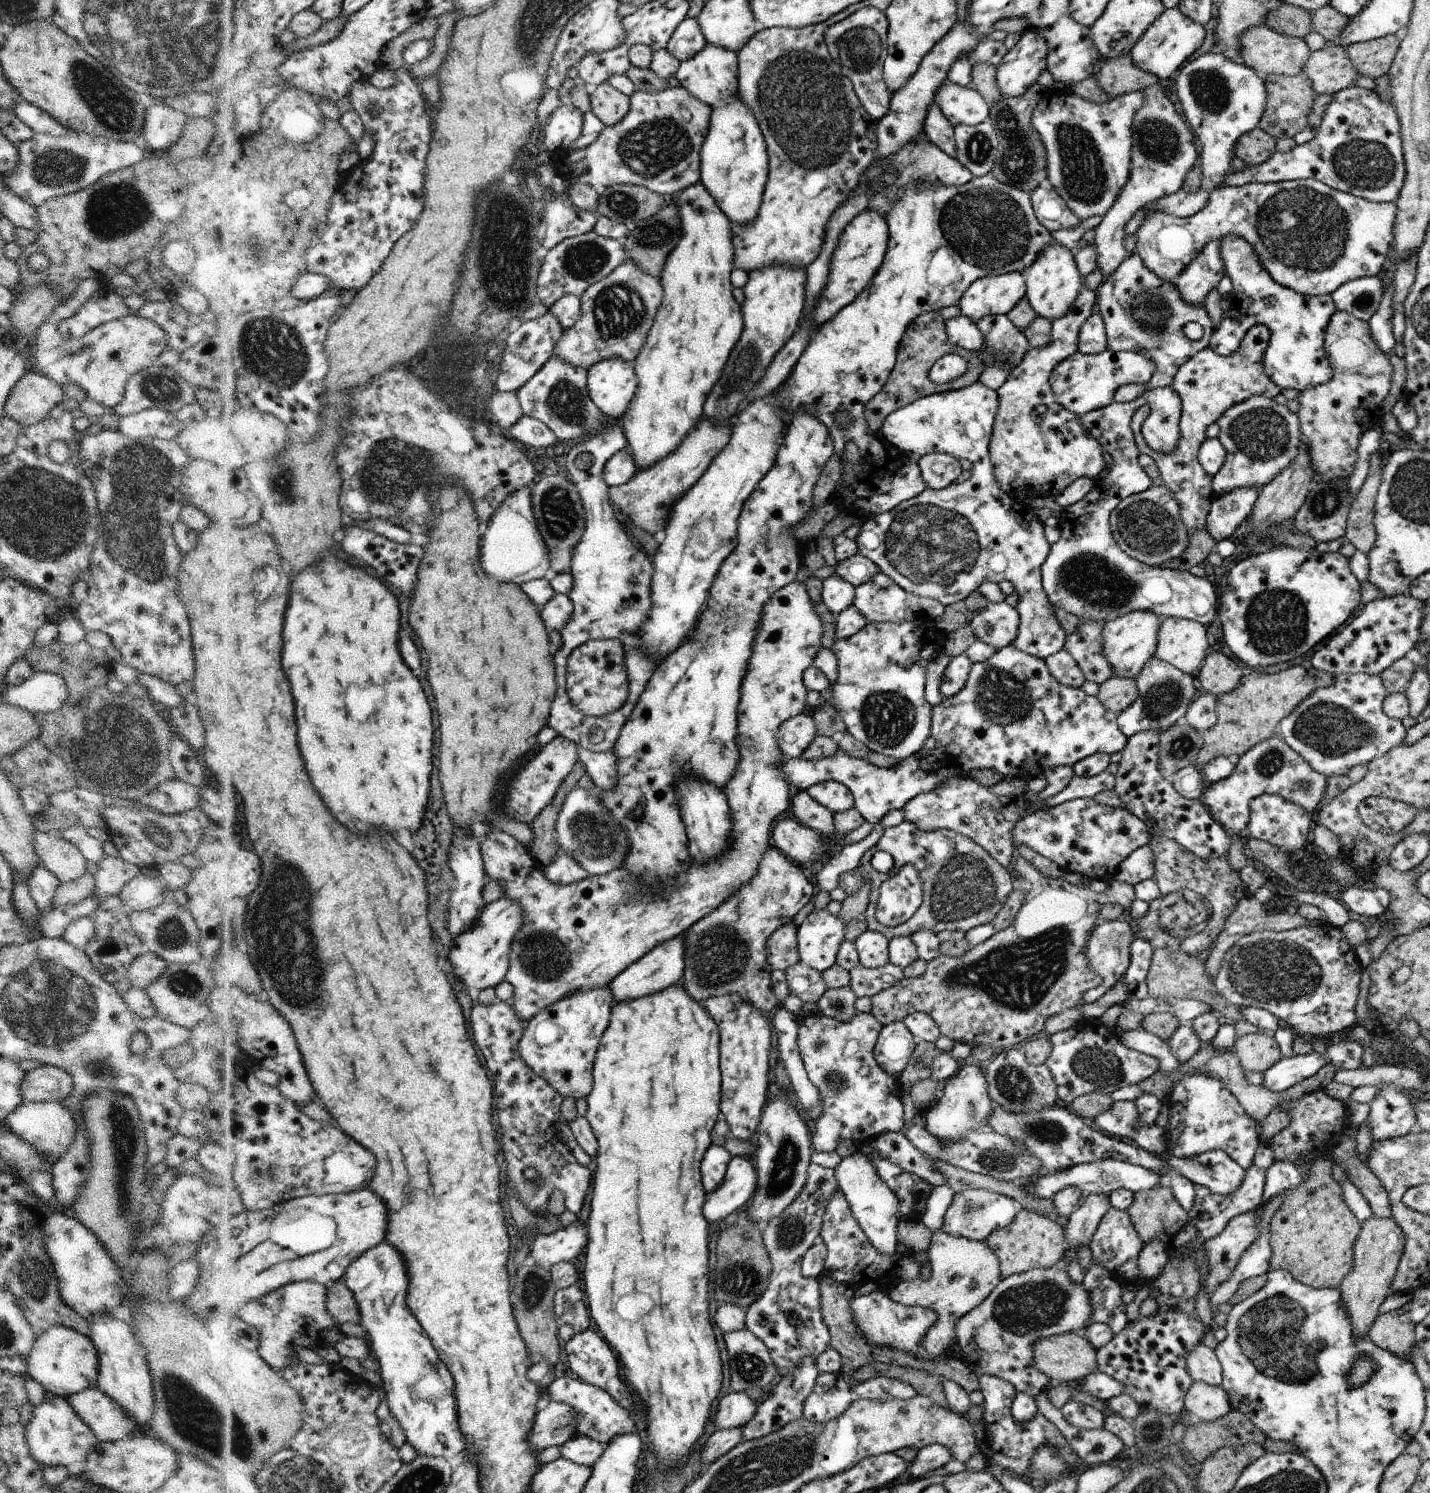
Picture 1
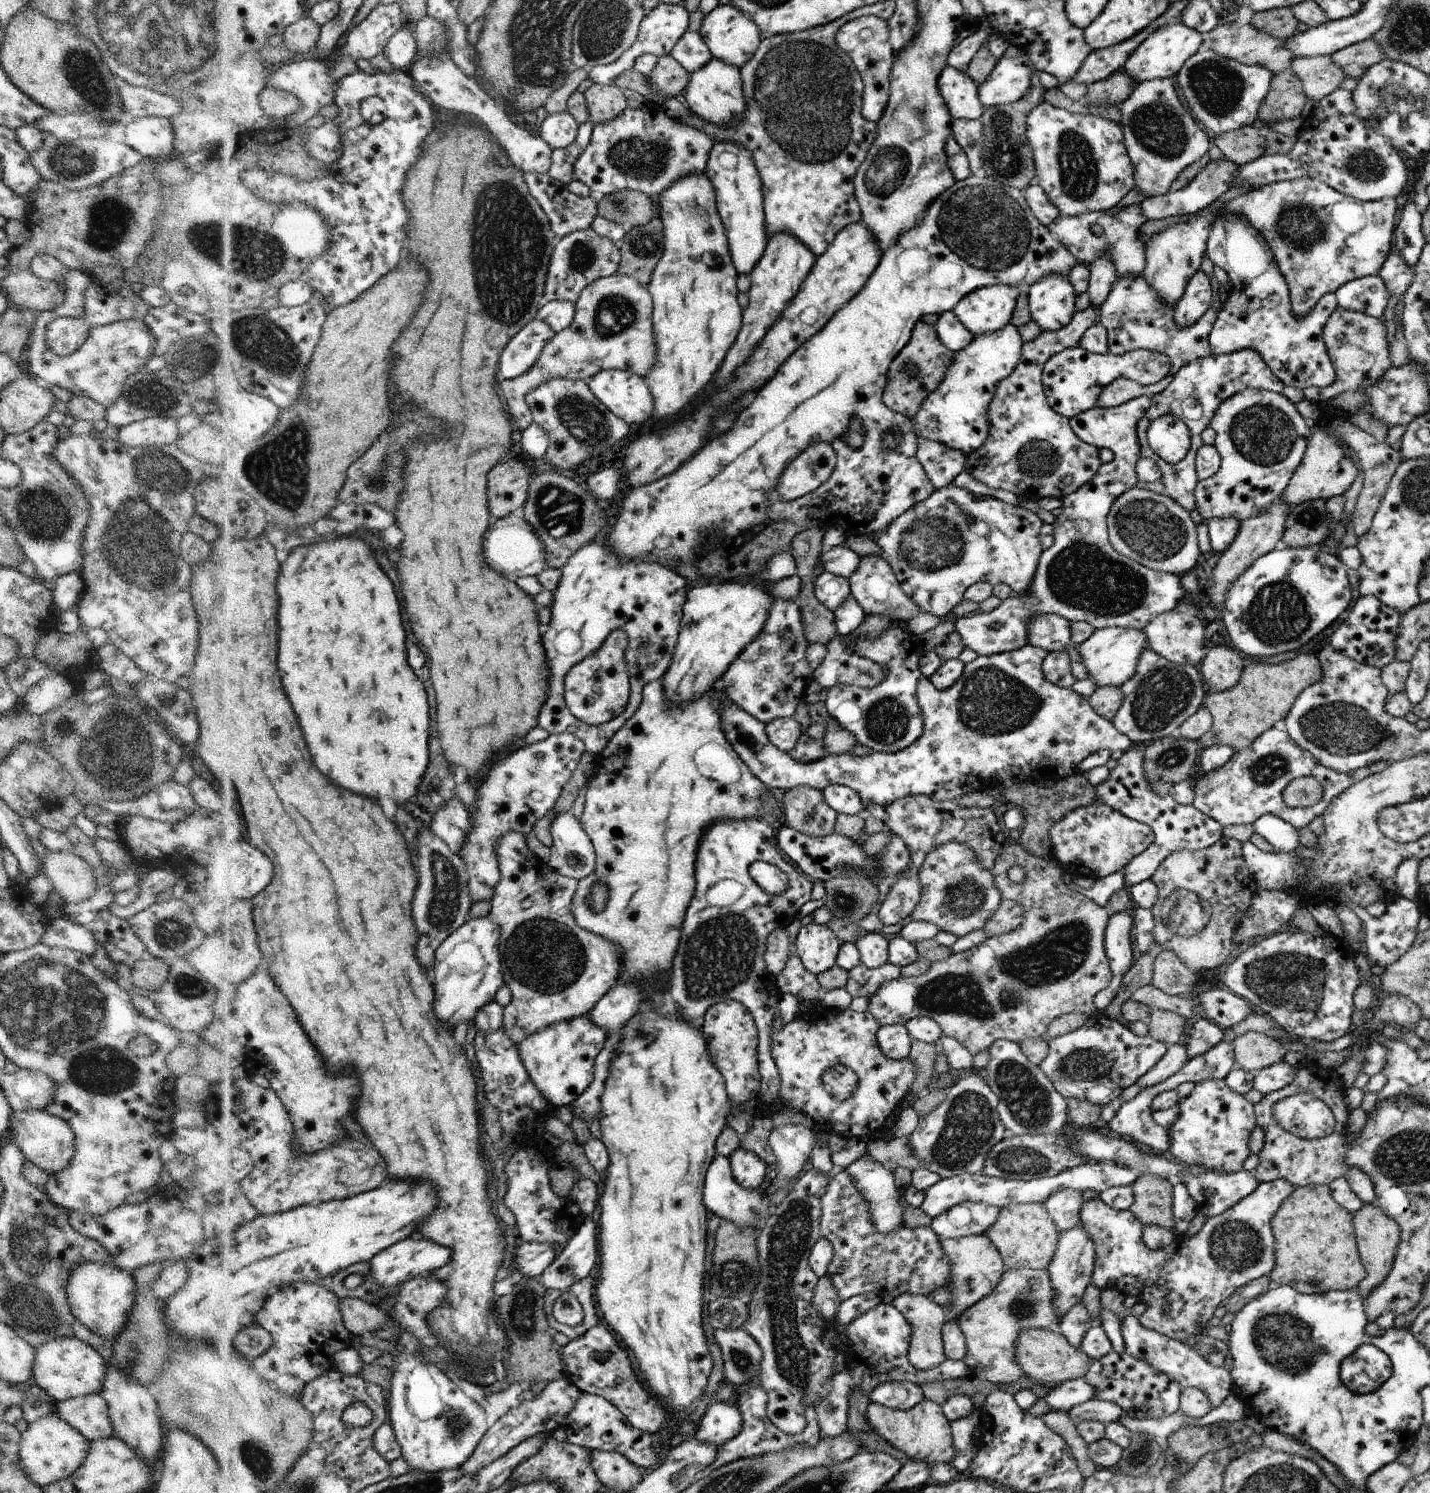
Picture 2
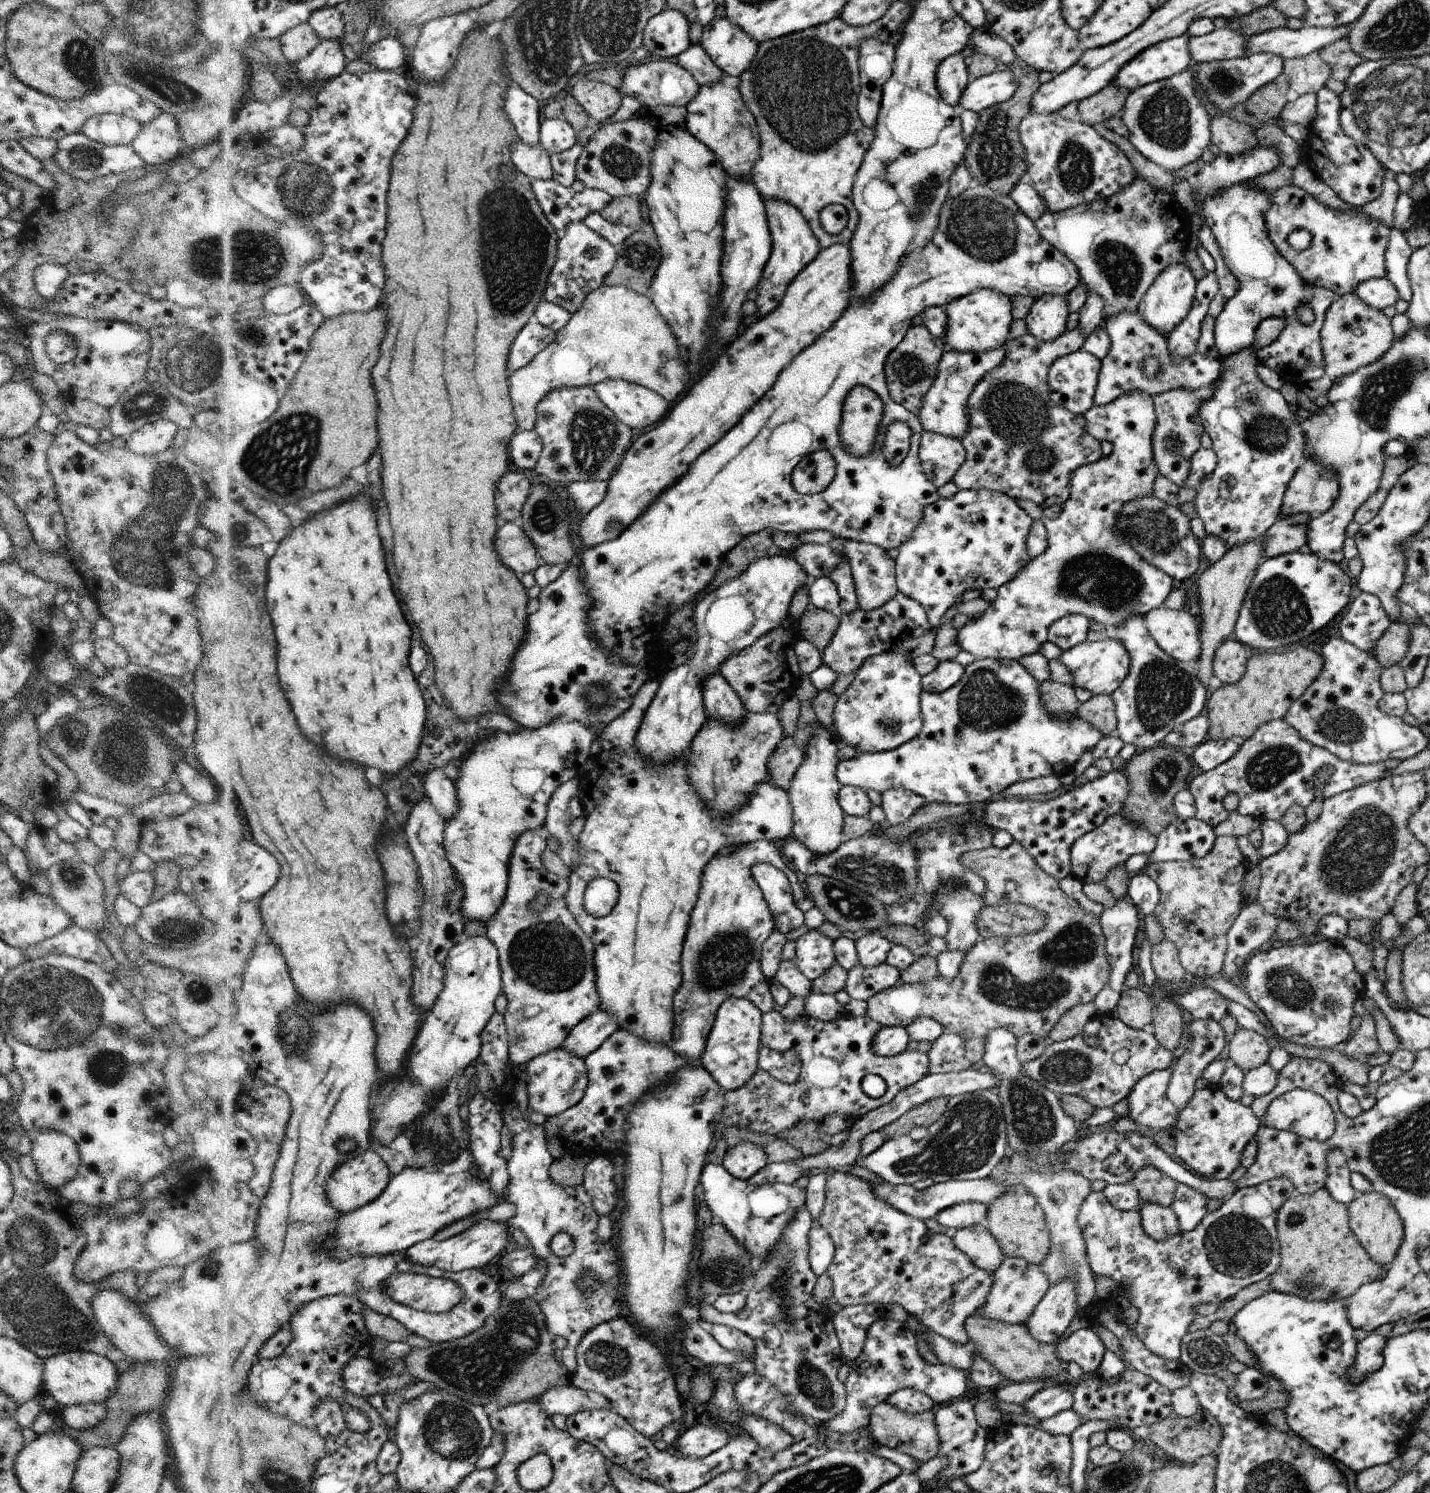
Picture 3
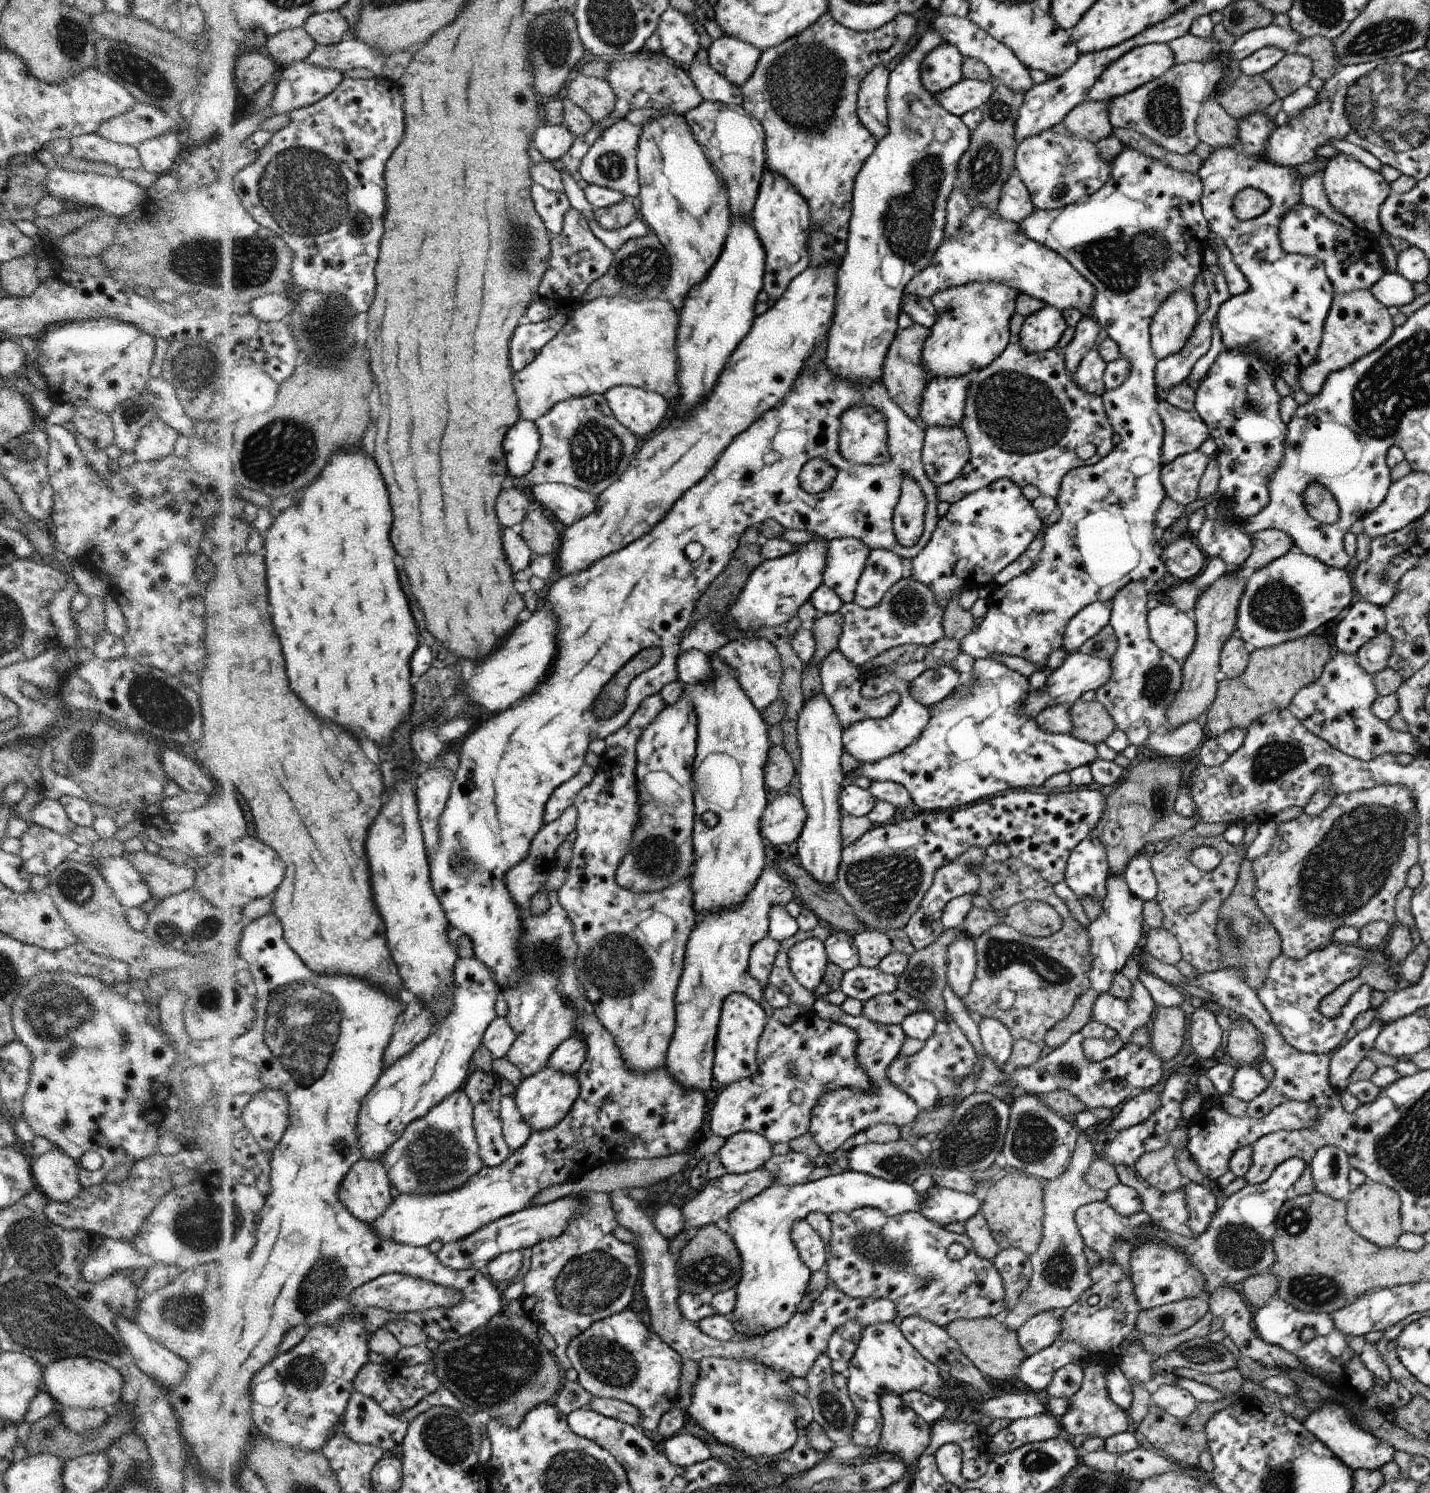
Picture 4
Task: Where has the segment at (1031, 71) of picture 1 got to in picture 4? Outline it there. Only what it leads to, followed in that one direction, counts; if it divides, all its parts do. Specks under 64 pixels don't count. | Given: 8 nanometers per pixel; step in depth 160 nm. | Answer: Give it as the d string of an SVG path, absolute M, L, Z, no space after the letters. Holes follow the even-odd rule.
M964 78L949 89L933 94L933 97L940 106L953 115L961 117L971 110L980 108L988 101L992 97L996 84L993 80L979 81Z

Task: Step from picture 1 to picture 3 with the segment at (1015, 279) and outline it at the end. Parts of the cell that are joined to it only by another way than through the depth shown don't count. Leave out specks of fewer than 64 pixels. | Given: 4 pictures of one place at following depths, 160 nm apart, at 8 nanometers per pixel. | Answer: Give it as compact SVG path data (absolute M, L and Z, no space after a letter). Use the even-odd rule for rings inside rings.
M978 289L965 297L956 298L945 306L948 312L948 329L942 340L950 351L959 353L985 353L1002 347L1012 328L1012 298L996 289Z

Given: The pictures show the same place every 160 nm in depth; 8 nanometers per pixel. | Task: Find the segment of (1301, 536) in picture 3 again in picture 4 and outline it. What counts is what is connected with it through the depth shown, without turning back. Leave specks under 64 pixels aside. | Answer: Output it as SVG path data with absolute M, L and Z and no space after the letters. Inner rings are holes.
M1276 529L1254 533L1251 538L1253 539L1253 550L1242 566L1250 566L1255 570L1264 569L1266 565L1276 561L1277 558L1284 556L1295 547L1289 534Z

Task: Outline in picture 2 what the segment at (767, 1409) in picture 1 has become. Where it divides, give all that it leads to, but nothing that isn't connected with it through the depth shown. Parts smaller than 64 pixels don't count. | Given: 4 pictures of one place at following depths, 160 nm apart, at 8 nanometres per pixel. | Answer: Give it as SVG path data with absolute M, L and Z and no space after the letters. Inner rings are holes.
M756 1383L740 1390L737 1396L736 1406L743 1418L740 1432L732 1440L722 1443L717 1448L715 1461L709 1466L709 1470L706 1470L706 1473L712 1472L714 1469L720 1468L732 1461L787 1451L796 1445L810 1449L811 1447L815 1447L818 1442L820 1442L820 1439L824 1437L818 1426L815 1408L810 1405L807 1407L805 1414L807 1425L801 1433L789 1435L782 1432L777 1426L774 1426L767 1415L767 1394L764 1392L764 1389Z

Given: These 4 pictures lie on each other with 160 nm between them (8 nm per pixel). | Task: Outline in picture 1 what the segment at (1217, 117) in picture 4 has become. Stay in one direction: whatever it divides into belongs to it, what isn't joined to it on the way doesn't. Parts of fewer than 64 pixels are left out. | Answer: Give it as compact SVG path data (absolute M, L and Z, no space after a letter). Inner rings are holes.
M1257 127L1238 141L1234 152L1247 165L1258 166L1275 154L1276 142L1276 139Z

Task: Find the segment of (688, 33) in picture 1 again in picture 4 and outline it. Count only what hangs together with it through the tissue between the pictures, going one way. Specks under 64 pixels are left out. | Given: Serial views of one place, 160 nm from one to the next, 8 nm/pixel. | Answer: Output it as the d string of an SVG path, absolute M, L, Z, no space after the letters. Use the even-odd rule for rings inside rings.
M690 64L689 77L704 101L743 106L741 87L733 85L709 64Z

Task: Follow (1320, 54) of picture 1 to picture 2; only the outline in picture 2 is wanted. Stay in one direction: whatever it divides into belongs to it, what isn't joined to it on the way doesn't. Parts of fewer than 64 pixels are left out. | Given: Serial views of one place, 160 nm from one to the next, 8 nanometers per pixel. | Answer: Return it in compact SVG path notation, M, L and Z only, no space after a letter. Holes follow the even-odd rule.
M1328 55L1294 57L1290 70L1302 81L1308 99L1320 101L1339 88L1345 73Z

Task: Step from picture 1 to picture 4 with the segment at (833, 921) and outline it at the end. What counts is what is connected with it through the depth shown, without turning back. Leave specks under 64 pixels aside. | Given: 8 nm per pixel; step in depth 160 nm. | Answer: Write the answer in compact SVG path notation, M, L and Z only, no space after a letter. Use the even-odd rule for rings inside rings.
M814 937L804 939L792 946L787 955L794 978L810 992L815 991L829 964L824 943Z

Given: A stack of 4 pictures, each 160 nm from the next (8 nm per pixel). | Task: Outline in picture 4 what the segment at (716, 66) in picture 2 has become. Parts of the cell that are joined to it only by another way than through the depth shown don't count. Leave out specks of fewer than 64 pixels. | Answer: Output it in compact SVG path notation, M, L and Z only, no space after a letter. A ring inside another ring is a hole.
M703 101L695 109L687 112L686 122L692 127L697 142L704 148L708 160L714 170L721 175L721 180L729 191L729 209L732 218L750 216L756 206L756 200L761 188L762 173L766 169L767 158L765 154L765 129L761 122L751 114L746 114L741 106L727 105Z

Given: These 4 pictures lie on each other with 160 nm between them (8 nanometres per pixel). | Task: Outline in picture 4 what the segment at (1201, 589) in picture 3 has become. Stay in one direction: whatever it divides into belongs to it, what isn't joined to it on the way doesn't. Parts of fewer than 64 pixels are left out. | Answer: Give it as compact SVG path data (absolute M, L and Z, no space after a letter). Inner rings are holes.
M1228 574L1222 575L1213 582L1196 601L1194 614L1197 614L1196 648L1182 662L1181 690L1173 698L1173 704L1166 712L1166 732L1174 730L1190 721L1196 721L1198 716L1213 705L1217 696L1217 685L1214 674L1220 669L1220 658L1225 642L1235 635L1237 610L1242 593L1245 590L1246 580L1238 576L1232 579Z

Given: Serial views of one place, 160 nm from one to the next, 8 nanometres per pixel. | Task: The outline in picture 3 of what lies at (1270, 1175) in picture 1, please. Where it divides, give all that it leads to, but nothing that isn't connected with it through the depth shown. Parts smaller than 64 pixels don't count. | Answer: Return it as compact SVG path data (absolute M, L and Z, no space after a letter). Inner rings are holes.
M1274 1177L1272 1180L1236 1190L1236 1192L1228 1197L1223 1204L1217 1210L1208 1213L1203 1219L1200 1225L1196 1229L1191 1231L1184 1231L1176 1234L1176 1236L1171 1236L1170 1238L1164 1240L1158 1240L1147 1234L1144 1226L1142 1224L1141 1213L1139 1210L1129 1210L1121 1211L1113 1205L1106 1197L1103 1191L1092 1191L1086 1200L1081 1204L1080 1210L1077 1214L1077 1221L1080 1225L1085 1245L1087 1257L1089 1260L1089 1265L1093 1270L1093 1274L1102 1274L1113 1279L1116 1284L1118 1284L1120 1290L1124 1284L1129 1284L1132 1293L1127 1295L1131 1304L1136 1306L1140 1310L1140 1315L1137 1323L1134 1324L1133 1330L1136 1332L1138 1338L1144 1343L1144 1346L1153 1352L1156 1356L1178 1361L1181 1358L1181 1340L1185 1337L1185 1334L1189 1332L1189 1326L1192 1325L1194 1314L1193 1310L1201 1304L1212 1303L1212 1304L1223 1304L1230 1297L1233 1297L1236 1293L1240 1292L1242 1289L1248 1285L1252 1285L1255 1282L1270 1278L1272 1274L1278 1270L1278 1265L1281 1261L1281 1252L1279 1240L1277 1237L1276 1228L1276 1214L1278 1214L1278 1209L1285 1204L1296 1194L1296 1186L1289 1178L1286 1177Z

